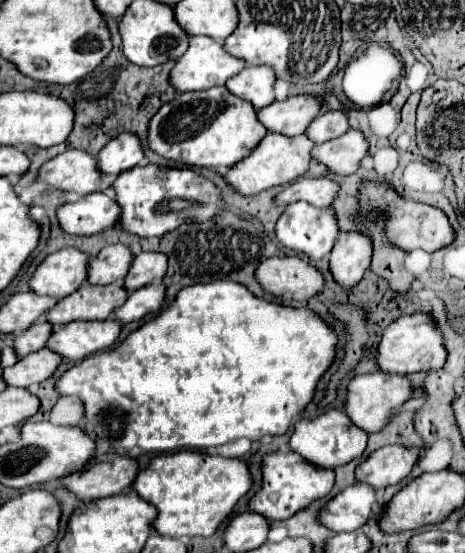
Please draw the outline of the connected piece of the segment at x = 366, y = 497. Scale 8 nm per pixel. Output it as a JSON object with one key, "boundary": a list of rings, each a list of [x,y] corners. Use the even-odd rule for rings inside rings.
{"boundary":[[[366,484],[344,488],[320,510],[320,522],[334,532],[352,532],[368,522],[376,508],[376,490]]]}

